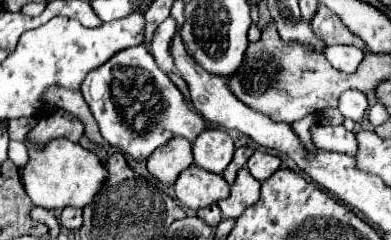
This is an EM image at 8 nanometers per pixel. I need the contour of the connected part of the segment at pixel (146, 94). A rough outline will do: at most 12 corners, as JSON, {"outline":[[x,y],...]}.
{"outline":[[145,43],[83,81],[101,135],[135,161],[209,127]]}

